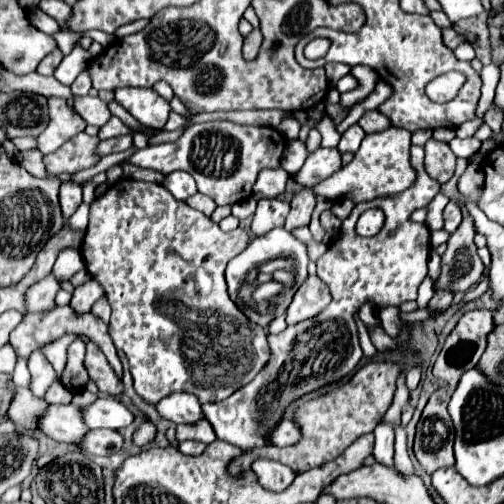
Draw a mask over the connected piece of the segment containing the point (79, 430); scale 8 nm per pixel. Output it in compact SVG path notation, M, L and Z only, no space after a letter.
M52 404L40 420L40 432L52 436L58 442L80 444L84 436L90 432L90 428L84 424L80 410L74 408L72 404L68 406Z

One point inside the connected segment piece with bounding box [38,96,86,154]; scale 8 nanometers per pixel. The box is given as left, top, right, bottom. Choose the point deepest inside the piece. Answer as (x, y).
(63, 125)

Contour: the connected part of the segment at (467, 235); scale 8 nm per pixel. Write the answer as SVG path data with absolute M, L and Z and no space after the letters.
M466 214L458 230L448 240L448 250L442 256L442 274L436 282L436 290L468 292L484 274L484 264L474 244L474 222Z

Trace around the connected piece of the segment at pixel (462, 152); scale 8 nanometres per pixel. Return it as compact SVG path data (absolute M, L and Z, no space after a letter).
M454 138L450 142L450 148L454 150L454 154L458 158L470 158L474 152L478 152L482 146L482 142L478 138L466 138L466 140L460 140L460 138Z

